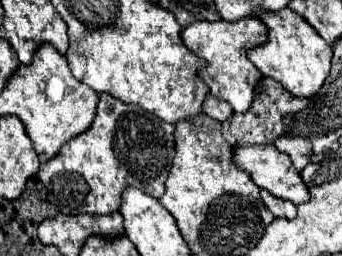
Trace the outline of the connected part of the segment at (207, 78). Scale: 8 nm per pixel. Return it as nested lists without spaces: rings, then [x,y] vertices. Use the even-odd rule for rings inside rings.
[[[239,19],[235,23],[193,23],[191,27],[185,27],[181,31],[187,49],[207,61],[207,67],[199,69],[199,77],[209,85],[215,97],[227,101],[233,107],[233,111],[239,113],[245,113],[251,107],[255,85],[261,79],[261,73],[247,59],[247,49],[261,45],[265,41],[265,35],[267,27],[259,19]]]

